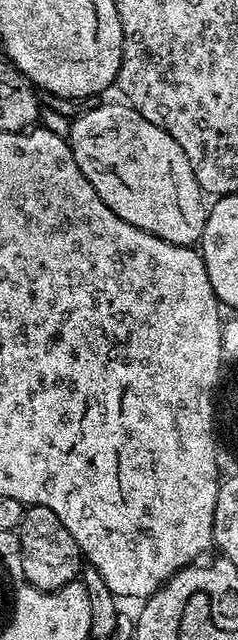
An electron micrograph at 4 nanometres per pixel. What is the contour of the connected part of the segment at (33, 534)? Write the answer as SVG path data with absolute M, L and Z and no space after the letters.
M31 505L22 517L22 524L18 526L18 538L20 539L20 566L26 576L25 584L31 589L39 589L44 593L56 593L66 585L71 585L79 580L78 572L84 569L84 558L76 539L68 535L68 527L56 519L48 507Z

